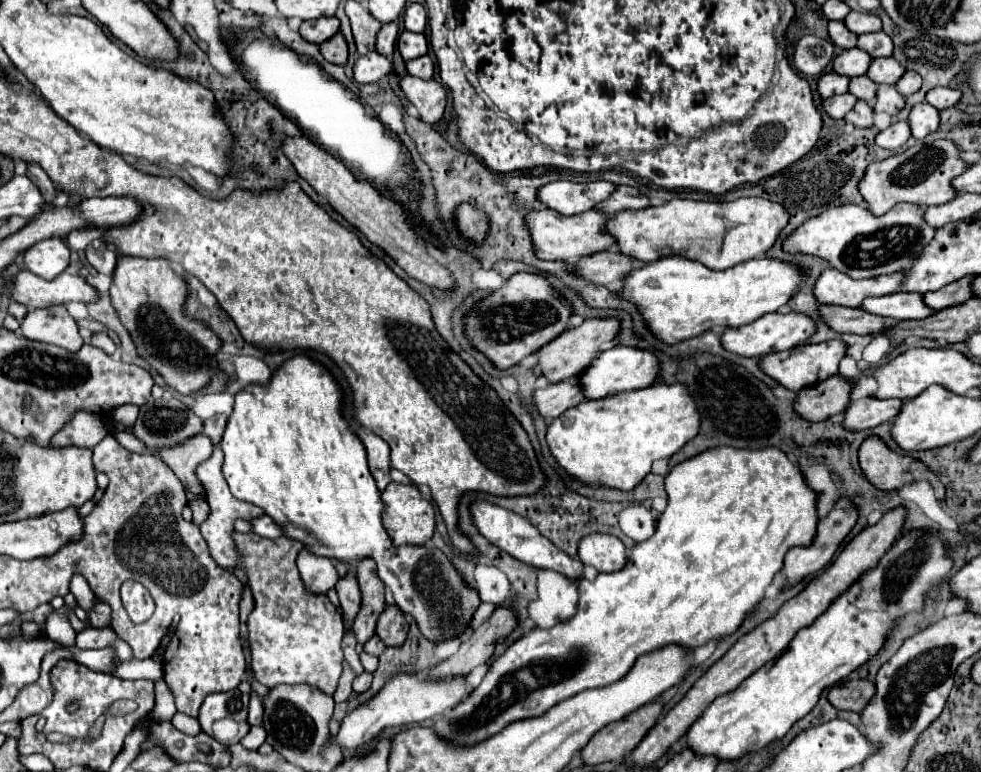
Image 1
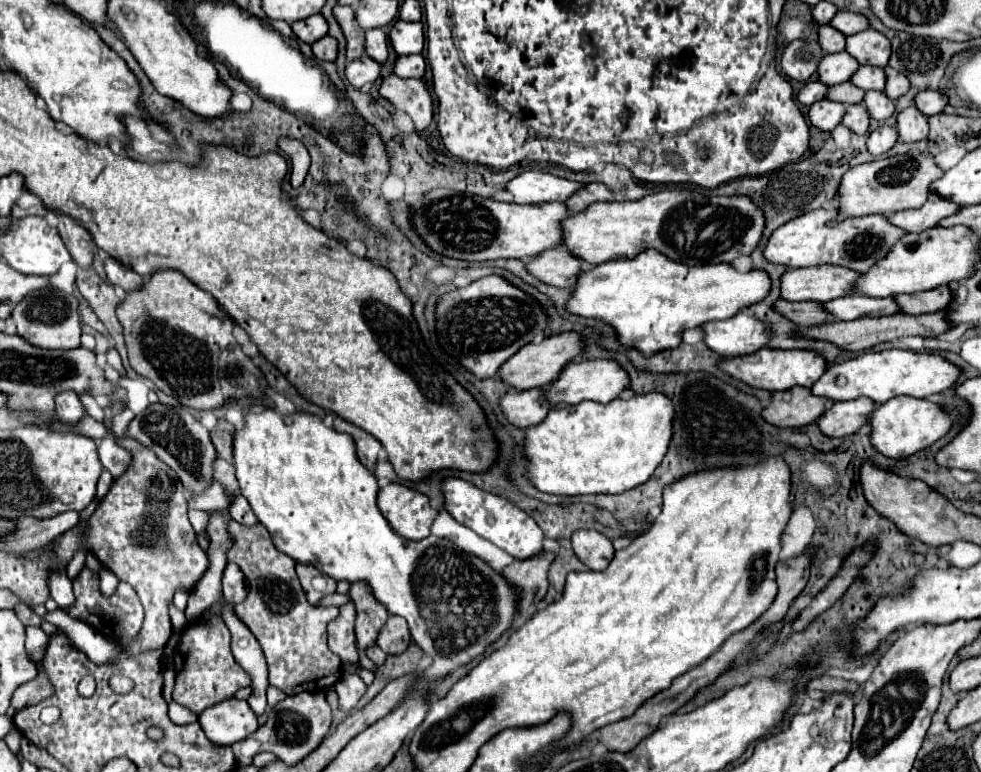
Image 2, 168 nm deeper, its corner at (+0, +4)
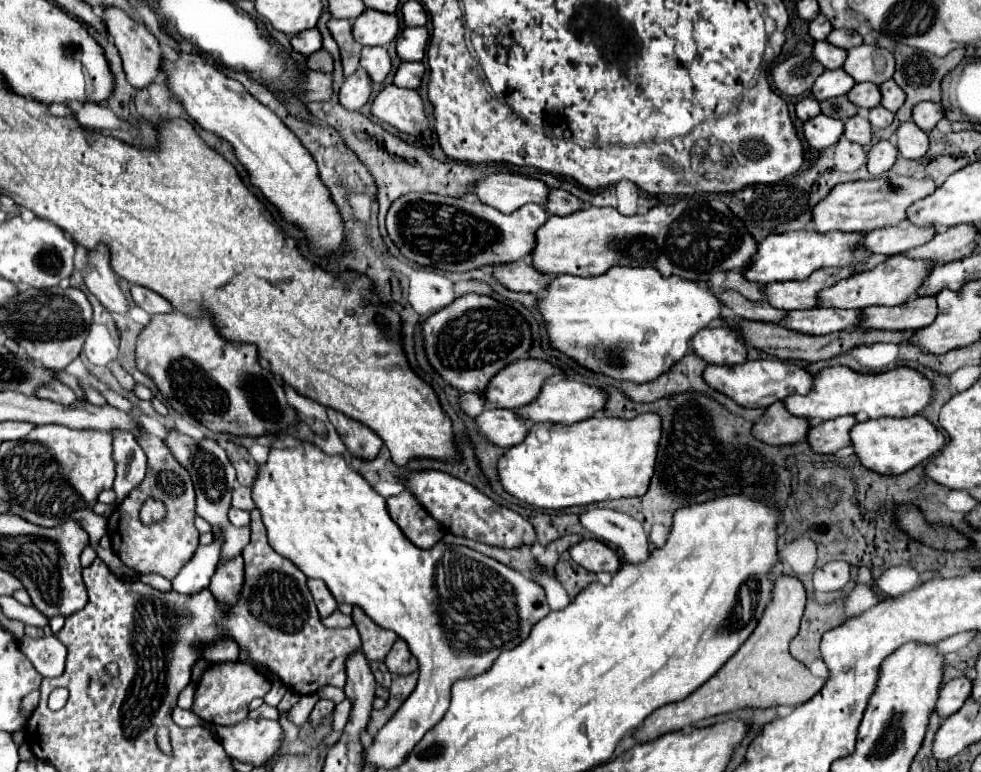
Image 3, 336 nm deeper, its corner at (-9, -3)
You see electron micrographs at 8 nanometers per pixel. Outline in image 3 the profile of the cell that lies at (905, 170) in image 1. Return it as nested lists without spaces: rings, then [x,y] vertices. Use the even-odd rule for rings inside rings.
[[[891,176],[891,178],[871,178],[871,180],[857,180],[837,184],[829,196],[825,196],[813,208],[813,228],[815,232],[871,232],[875,228],[897,226],[905,220],[907,208],[935,192],[935,182],[931,178],[909,178],[909,176]]]

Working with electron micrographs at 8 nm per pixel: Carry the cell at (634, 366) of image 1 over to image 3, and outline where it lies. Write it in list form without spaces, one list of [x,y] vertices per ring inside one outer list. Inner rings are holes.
[[[561,380],[557,384],[545,384],[539,392],[539,396],[523,406],[517,408],[515,414],[523,420],[531,420],[531,422],[553,422],[553,424],[573,424],[585,418],[591,418],[595,414],[601,414],[603,404],[605,404],[607,394],[603,390],[597,390],[593,386],[585,386],[581,382],[575,380]]]

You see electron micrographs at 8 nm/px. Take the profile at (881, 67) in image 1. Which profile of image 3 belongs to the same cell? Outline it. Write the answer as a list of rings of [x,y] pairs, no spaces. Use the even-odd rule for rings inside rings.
[[[869,82],[855,84],[855,86],[847,92],[847,98],[849,98],[857,108],[867,108],[867,110],[879,106],[879,102],[881,102],[879,88],[877,88],[875,84],[869,84]]]

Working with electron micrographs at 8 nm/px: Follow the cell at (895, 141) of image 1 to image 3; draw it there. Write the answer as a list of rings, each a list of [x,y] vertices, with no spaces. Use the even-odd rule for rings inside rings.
[[[887,140],[877,142],[867,152],[867,170],[869,170],[869,174],[873,178],[883,176],[885,172],[891,170],[891,166],[895,164],[895,158],[897,158],[897,148],[891,142],[887,142]]]

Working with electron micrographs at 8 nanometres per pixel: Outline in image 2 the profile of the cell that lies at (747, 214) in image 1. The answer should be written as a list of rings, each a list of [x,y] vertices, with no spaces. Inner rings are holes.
[[[660,191],[638,201],[594,203],[584,213],[564,221],[564,245],[590,265],[618,257],[636,257],[646,249],[656,249],[684,265],[732,263],[740,255],[750,255],[764,233],[764,211],[750,197],[706,197],[698,191]]]

